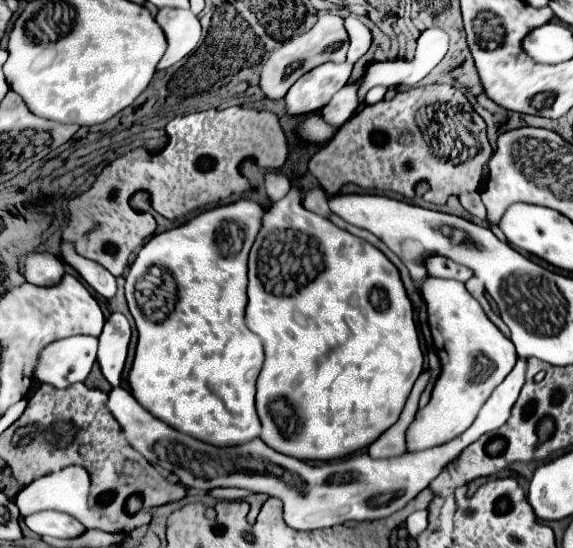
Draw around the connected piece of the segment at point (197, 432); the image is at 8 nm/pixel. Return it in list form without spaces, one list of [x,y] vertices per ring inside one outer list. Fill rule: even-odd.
[[[248,198],[206,210],[178,228],[152,236],[132,262],[128,276],[125,277],[125,297],[138,328],[138,346],[128,374],[128,386],[132,396],[152,416],[166,422],[174,430],[190,434],[192,438],[218,448],[246,444],[258,438],[262,430],[254,406],[254,394],[264,352],[260,336],[256,336],[246,326],[244,314],[248,304],[248,254],[262,228],[262,218],[266,212],[268,208]],[[150,266],[168,268],[172,272],[178,298],[176,308],[168,310],[168,314],[164,316],[152,310],[152,318],[148,318],[142,308],[138,308],[134,298],[134,286],[142,278],[142,274],[148,272]]]

